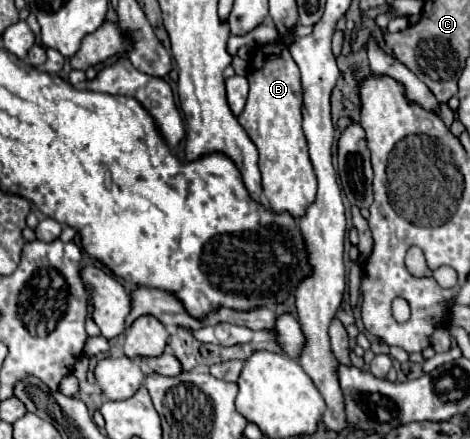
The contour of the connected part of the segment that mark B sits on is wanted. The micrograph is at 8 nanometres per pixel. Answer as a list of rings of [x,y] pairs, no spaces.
[[[265,44],[265,46],[257,46],[253,50],[253,58],[251,58],[251,72],[247,74],[249,78],[249,98],[247,98],[247,106],[243,110],[243,114],[239,116],[241,126],[247,130],[249,138],[253,140],[253,144],[259,150],[259,170],[263,174],[263,194],[269,202],[269,206],[273,208],[273,212],[277,214],[291,214],[295,220],[301,218],[301,214],[305,214],[305,206],[313,204],[313,198],[317,196],[317,178],[309,160],[309,152],[307,152],[307,138],[303,134],[301,128],[301,104],[303,104],[303,96],[301,96],[301,80],[299,80],[299,68],[293,62],[289,48],[285,44]]]

